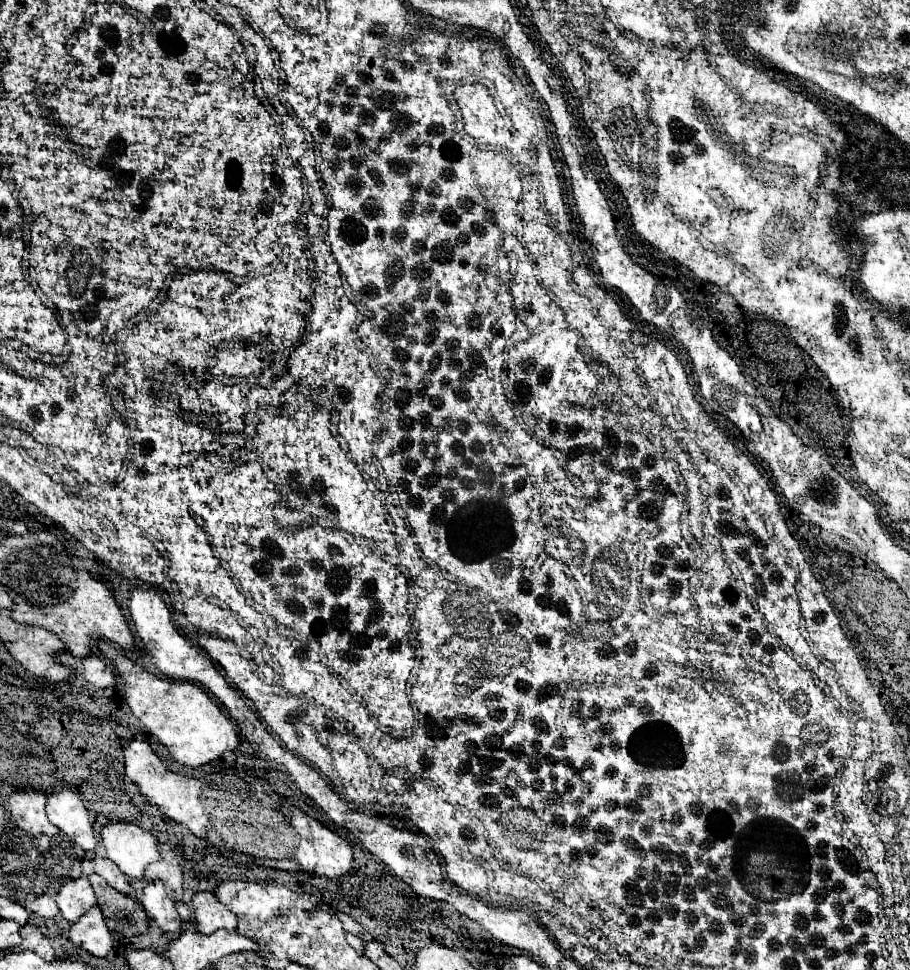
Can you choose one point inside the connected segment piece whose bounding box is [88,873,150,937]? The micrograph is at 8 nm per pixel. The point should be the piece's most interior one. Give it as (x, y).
(127, 919)

